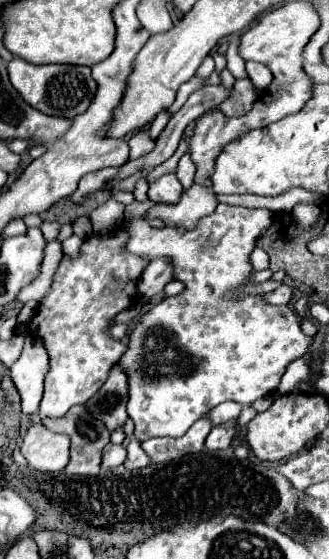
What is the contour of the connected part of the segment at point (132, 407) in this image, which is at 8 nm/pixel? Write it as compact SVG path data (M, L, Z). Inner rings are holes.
M219 203L213 215L199 219L197 227L191 231L175 227L153 229L145 219L133 219L125 223L125 249L143 257L147 263L159 257L171 259L175 279L185 285L179 295L165 297L149 311L139 315L135 325L129 329L127 351L117 363L123 367L123 371L127 371L127 413L135 423L135 439L147 441L151 437L161 437L159 433L175 433L173 437L181 437L199 417L223 401L251 405L255 399L277 391L289 361L309 353L313 337L303 333L297 315L289 307L269 305L263 295L237 295L237 299L229 299L227 295L229 291L253 283L251 277L255 269L249 257L259 235L271 227L271 219L273 215L267 209L247 209Z

